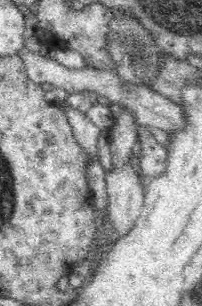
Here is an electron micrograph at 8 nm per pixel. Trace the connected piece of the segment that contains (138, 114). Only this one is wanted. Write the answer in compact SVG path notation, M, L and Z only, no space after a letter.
M26 46L21 48L21 54L18 56L23 59L27 74L33 82L42 84L49 82L53 87L65 89L69 94L89 92L98 100L105 101L114 107L117 104L129 107L135 113L135 119L137 119L139 126L155 126L155 128L165 130L167 134L172 134L181 130L181 128L185 128L185 111L183 111L181 105L175 104L164 94L155 92L149 86L145 87L143 84L127 84L123 82L113 69L97 69L87 65L79 69L67 68L59 64L55 58L47 58L40 54L29 52Z

